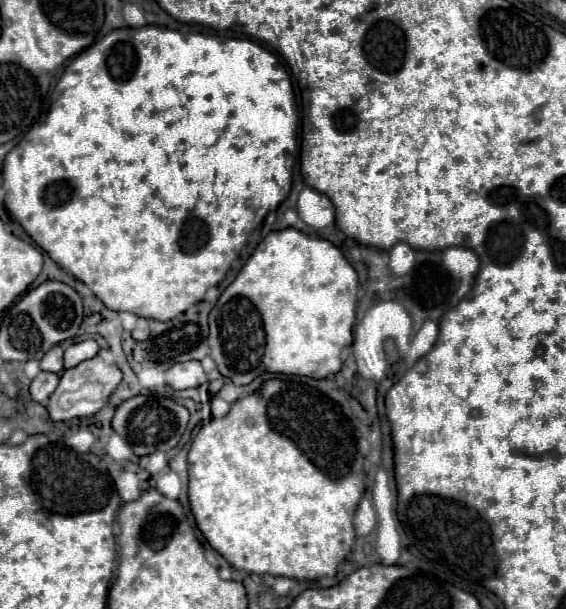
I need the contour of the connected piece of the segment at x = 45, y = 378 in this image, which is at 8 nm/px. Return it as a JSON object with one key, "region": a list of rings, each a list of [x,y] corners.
{"region":[[[40,371],[40,373],[32,379],[32,383],[30,383],[30,395],[32,395],[32,399],[34,399],[36,403],[46,405],[48,397],[54,393],[54,389],[56,389],[56,385],[58,385],[58,379],[60,379],[60,377],[58,377],[56,373]]]}

